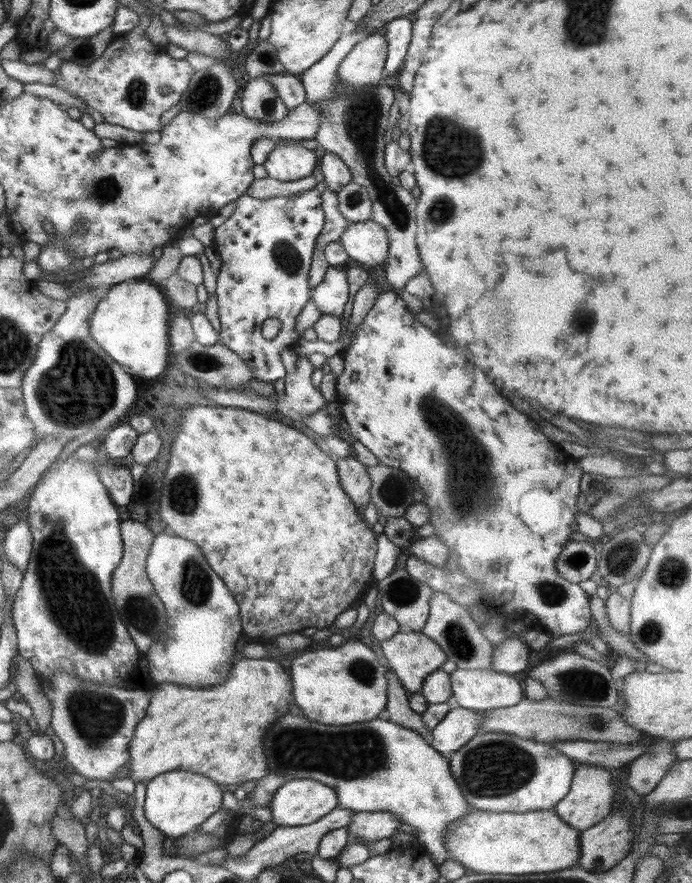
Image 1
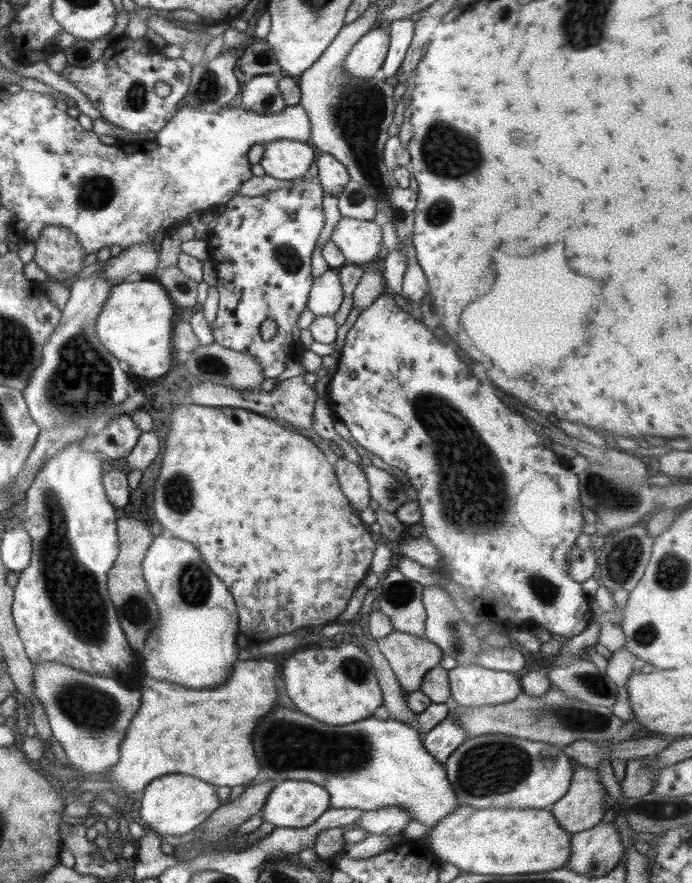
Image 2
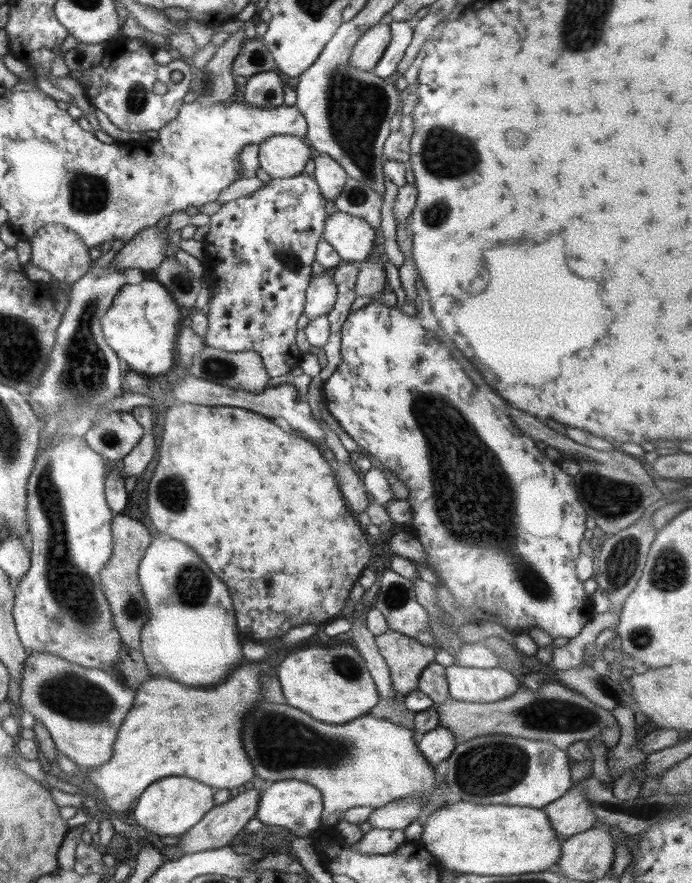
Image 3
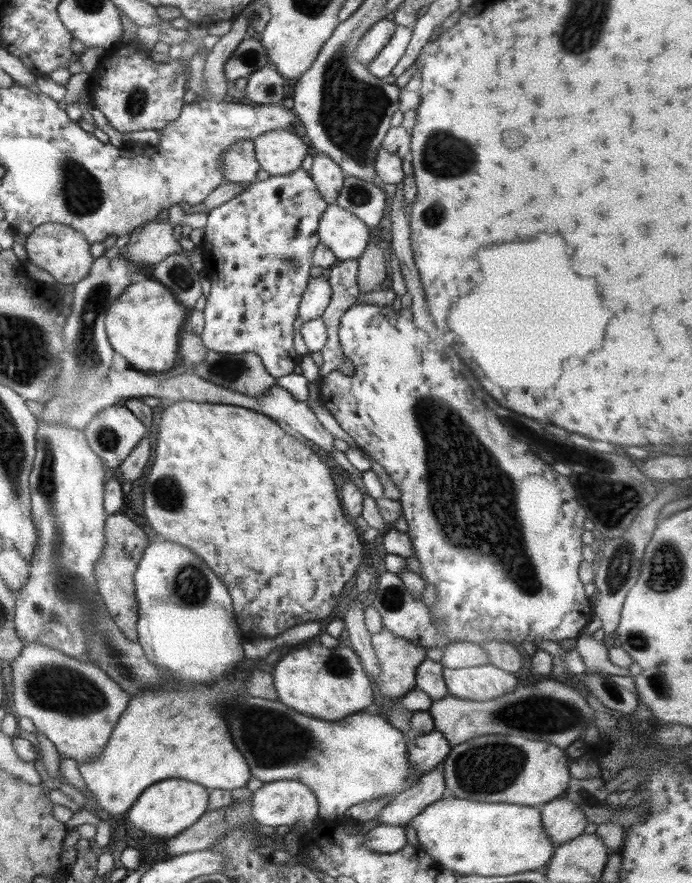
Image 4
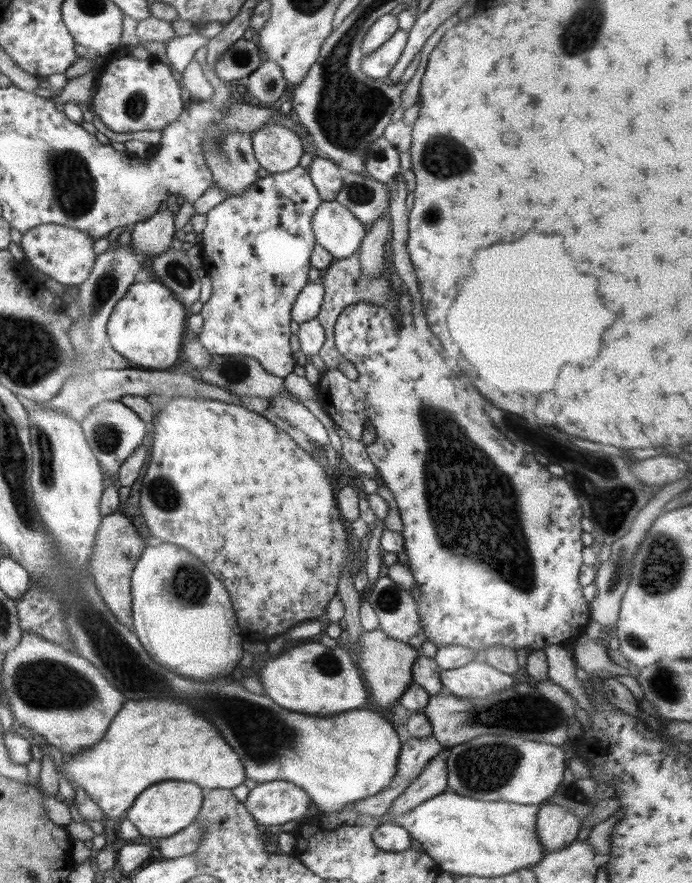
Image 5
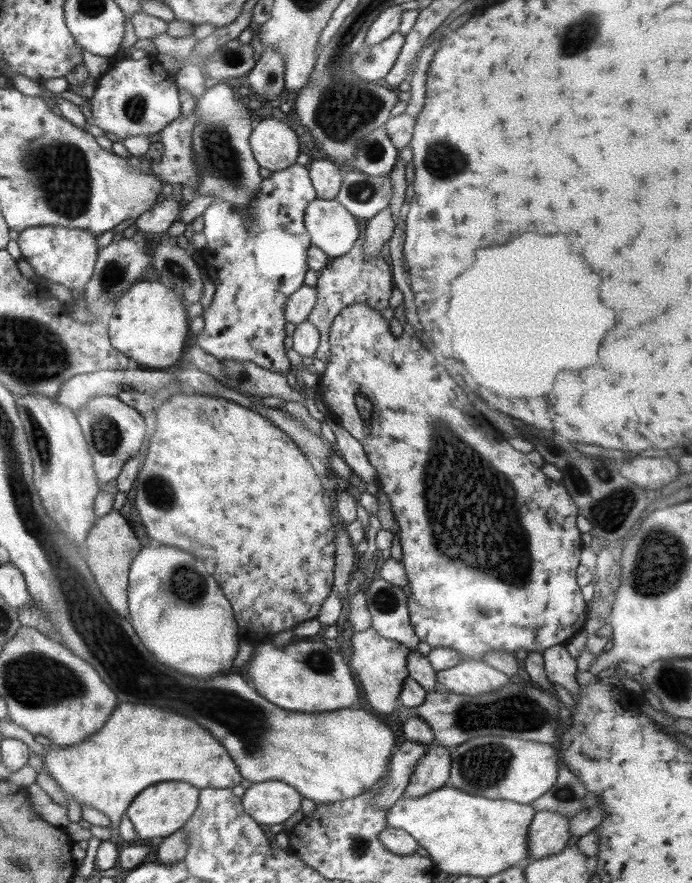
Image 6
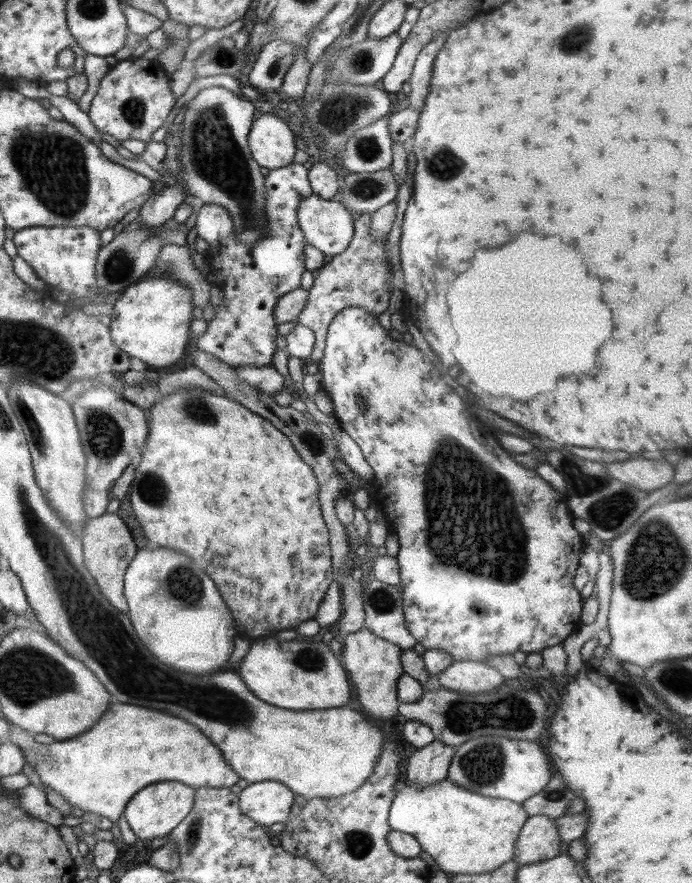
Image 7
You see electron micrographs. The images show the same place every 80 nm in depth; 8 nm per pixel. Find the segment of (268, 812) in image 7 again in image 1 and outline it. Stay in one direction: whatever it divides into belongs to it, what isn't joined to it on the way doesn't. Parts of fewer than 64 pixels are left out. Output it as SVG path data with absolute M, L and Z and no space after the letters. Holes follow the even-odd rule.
M301 778L284 781L269 806L272 822L277 825L304 826L326 817L338 805L336 791L331 786Z

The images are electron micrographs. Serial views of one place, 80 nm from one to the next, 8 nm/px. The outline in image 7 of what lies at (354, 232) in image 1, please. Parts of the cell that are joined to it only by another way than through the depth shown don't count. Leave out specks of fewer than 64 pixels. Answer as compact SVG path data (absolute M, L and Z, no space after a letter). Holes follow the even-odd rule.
M313 192L300 202L297 217L307 244L324 254L340 254L352 240L355 214L333 198L326 200Z

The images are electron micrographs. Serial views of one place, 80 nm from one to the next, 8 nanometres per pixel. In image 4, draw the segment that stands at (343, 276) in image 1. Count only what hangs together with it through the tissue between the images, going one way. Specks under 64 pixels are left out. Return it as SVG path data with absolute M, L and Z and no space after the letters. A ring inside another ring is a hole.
M311 277L308 281L307 289L303 292L298 317L302 322L321 318L331 301L332 287L325 277Z

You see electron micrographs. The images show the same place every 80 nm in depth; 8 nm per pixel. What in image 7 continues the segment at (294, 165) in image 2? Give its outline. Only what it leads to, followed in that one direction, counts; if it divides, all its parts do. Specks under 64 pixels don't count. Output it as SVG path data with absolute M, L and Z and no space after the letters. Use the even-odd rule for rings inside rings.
M262 114L254 120L248 135L248 144L253 159L264 168L282 168L294 160L296 145L282 116Z

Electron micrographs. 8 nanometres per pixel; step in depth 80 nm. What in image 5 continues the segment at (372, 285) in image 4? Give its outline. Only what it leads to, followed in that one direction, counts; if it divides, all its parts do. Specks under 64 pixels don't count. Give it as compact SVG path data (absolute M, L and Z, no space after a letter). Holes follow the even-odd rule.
M383 213L376 222L373 222L358 250L359 263L364 276L381 274L385 270L384 247L388 238L391 238L391 220L388 214Z

